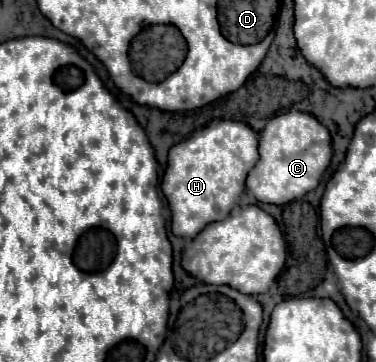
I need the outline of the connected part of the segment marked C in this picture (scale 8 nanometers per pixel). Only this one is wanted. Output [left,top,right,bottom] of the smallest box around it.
[246,112,332,204]

